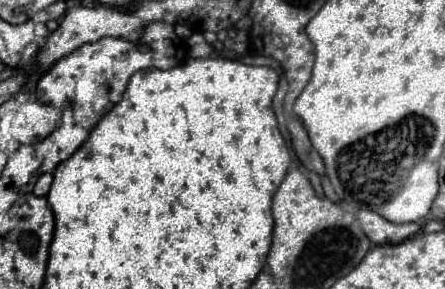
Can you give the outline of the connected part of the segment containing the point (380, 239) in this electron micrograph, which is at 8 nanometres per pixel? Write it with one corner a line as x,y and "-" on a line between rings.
363,209
359,211
359,221
363,231
369,235
369,239
377,245
391,245
391,243
403,243
405,239
417,235
421,231
421,223
405,223
405,225
397,225
387,221
385,217
381,217
375,211

